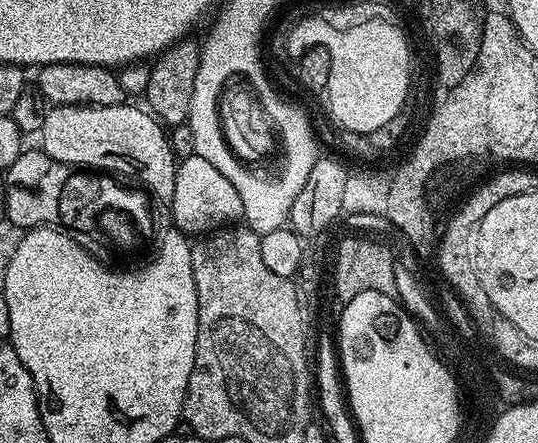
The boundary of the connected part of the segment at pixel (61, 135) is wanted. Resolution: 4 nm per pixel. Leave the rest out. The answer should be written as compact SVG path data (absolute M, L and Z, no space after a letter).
M131 105L51 106L41 131L41 149L69 168L96 166L99 169L96 171L134 180L146 187L158 201L160 198L163 204L170 203L177 157L171 151L168 131L154 114Z

